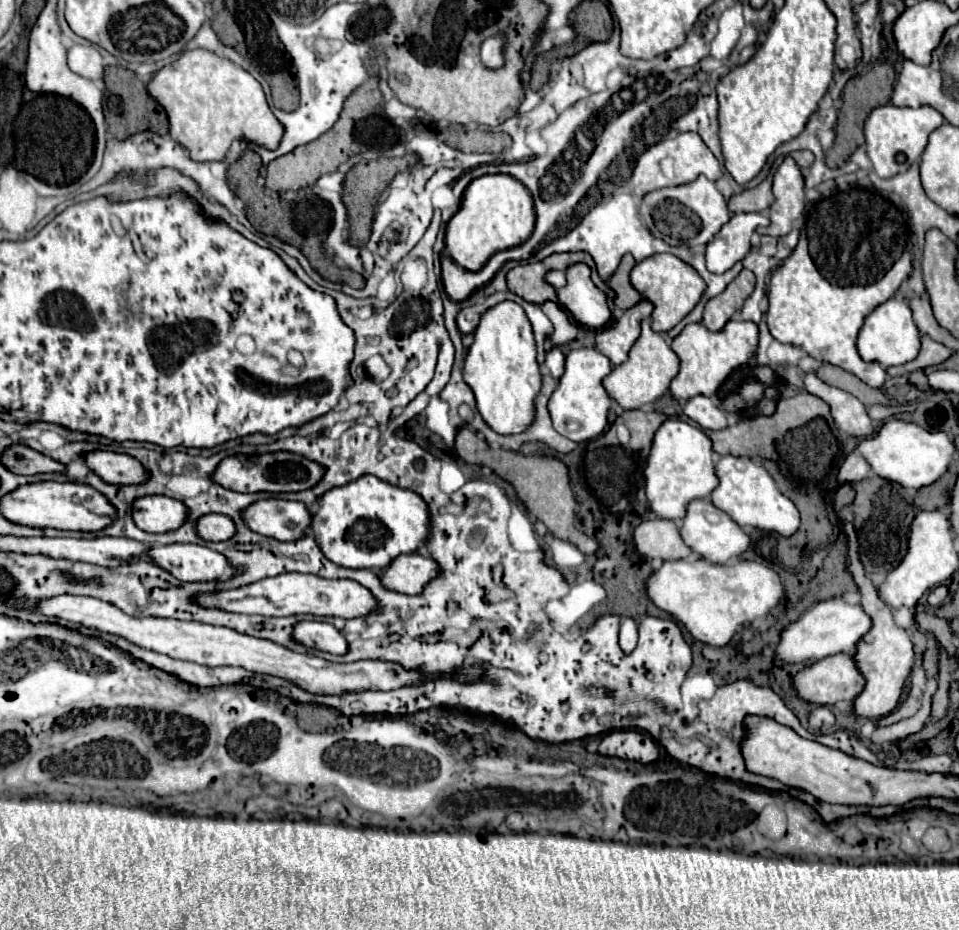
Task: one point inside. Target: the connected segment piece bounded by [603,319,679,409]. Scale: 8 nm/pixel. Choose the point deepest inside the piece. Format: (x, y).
(645, 376)

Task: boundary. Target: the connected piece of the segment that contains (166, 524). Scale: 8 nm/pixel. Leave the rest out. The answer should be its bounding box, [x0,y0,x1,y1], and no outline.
[131,495,187,533]

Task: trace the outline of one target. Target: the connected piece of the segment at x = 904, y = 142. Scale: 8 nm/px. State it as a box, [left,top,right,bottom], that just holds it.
[865,103,943,177]

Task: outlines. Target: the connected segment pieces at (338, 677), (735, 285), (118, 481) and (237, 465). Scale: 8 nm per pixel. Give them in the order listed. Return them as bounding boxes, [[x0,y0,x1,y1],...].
[[37,595,425,695],[703,269,755,331],[83,449,149,485],[209,451,323,493]]

